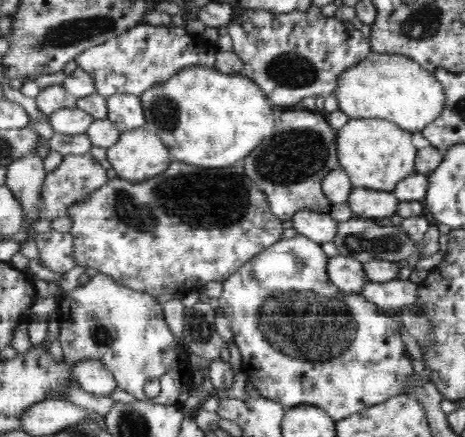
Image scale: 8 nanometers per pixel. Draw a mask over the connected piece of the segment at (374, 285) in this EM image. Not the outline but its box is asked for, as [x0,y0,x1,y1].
[360,278,417,312]

